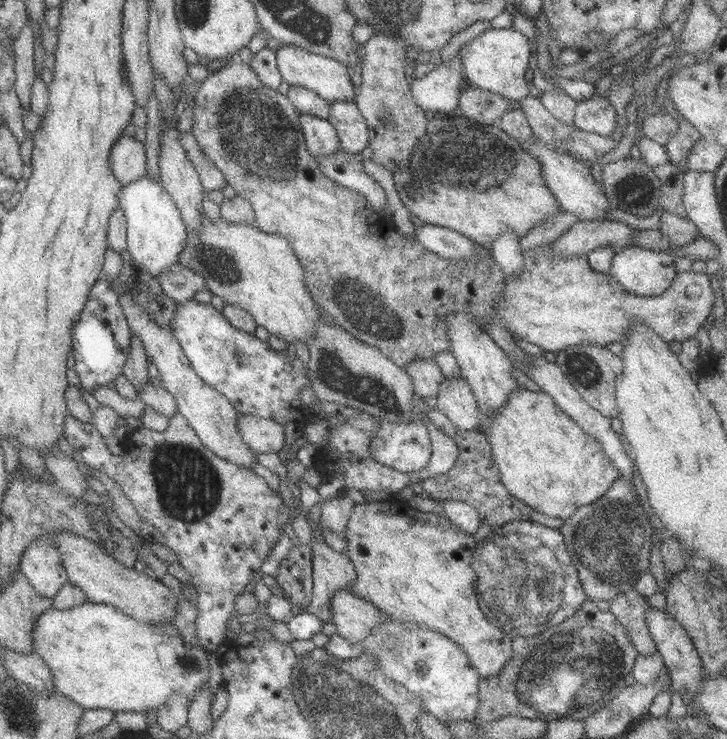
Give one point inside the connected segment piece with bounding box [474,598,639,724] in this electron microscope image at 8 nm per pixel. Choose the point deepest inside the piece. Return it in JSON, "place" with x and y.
{"place":[590,657]}

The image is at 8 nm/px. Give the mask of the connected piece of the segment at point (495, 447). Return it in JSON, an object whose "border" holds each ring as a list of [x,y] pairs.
{"border":[[[524,386],[510,392],[510,398],[500,410],[481,415],[481,430],[490,443],[493,459],[500,471],[501,482],[510,495],[533,510],[552,518],[564,520],[570,518],[577,508],[584,508],[602,498],[608,492],[608,488],[621,476],[618,468],[605,456],[601,444],[596,439],[590,438],[543,391]]]}

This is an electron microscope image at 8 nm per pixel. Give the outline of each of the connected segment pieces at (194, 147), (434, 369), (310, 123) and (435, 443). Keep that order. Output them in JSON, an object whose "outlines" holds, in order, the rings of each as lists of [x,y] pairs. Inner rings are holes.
{"outlines":[[[[179,132],[179,142],[187,158],[198,171],[202,186],[206,191],[222,190],[228,185],[224,173],[203,154],[192,132]]],[[[414,360],[403,370],[412,379],[414,393],[422,398],[438,396],[445,377],[435,360]]],[[[299,114],[300,126],[304,133],[305,145],[314,158],[330,156],[340,147],[337,130],[329,120],[309,114]]],[[[432,421],[426,428],[430,436],[432,450],[423,475],[429,477],[445,475],[457,463],[459,446],[448,434],[437,428]]]]}

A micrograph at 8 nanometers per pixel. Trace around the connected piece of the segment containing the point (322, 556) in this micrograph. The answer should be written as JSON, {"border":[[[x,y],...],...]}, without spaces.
{"border":[[[314,534],[309,546],[313,556],[313,599],[306,610],[324,623],[331,622],[331,598],[337,590],[347,590],[357,572],[347,555],[333,550],[326,541],[318,542]]]}

